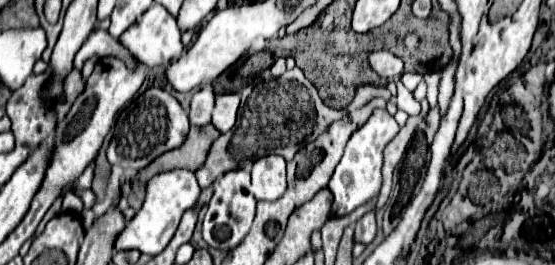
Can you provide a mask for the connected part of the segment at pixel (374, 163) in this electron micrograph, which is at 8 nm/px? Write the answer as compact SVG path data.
M377 109L371 115L371 119L351 135L351 139L347 143L347 149L345 149L345 155L339 161L339 165L335 167L335 173L329 181L329 189L333 193L333 215L335 217L343 217L343 215L351 213L355 207L367 203L373 195L379 193L383 149L397 133L399 133L397 121L387 111Z

